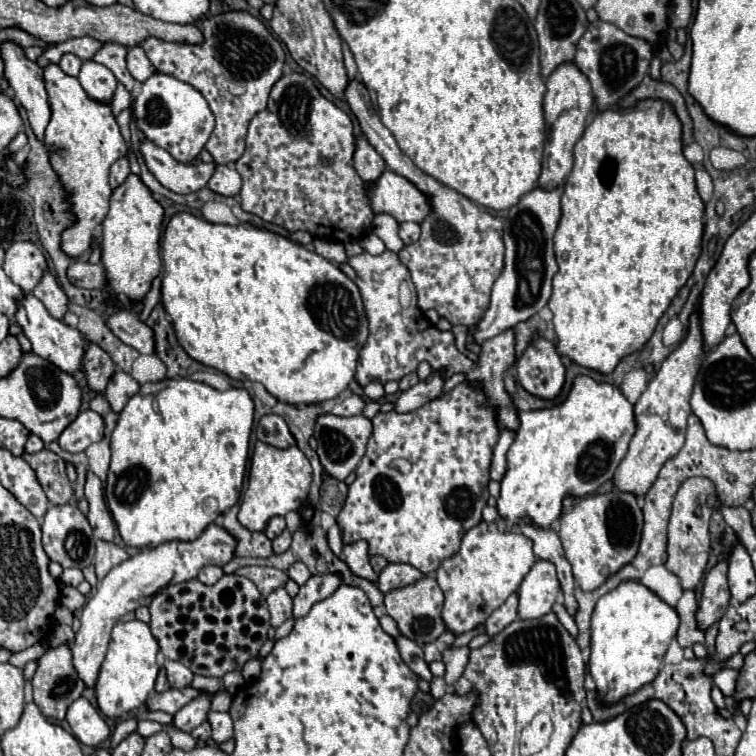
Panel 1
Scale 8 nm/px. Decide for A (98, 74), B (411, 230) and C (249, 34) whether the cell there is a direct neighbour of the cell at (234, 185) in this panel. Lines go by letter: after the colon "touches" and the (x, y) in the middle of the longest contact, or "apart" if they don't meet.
A: apart
B: apart
C: touches (224, 164)

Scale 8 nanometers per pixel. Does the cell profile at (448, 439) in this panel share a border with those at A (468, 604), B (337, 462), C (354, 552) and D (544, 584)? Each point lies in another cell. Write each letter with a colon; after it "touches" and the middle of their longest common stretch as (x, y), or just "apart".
A: touches (459, 546)
B: touches (366, 445)
C: touches (362, 541)
D: apart

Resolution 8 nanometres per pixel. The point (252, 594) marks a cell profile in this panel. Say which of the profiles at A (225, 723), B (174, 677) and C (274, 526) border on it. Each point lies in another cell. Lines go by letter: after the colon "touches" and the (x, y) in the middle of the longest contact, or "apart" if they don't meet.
A: apart
B: touches (180, 662)
C: apart

